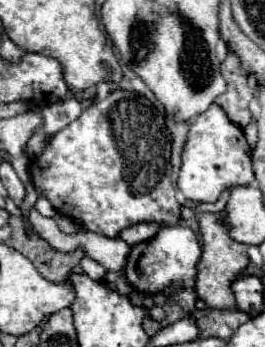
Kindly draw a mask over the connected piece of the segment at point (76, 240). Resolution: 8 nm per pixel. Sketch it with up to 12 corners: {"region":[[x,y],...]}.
{"region":[[31,210],[35,232],[57,252],[83,250],[111,272],[123,272],[131,246],[79,228],[59,230],[53,218]]}

